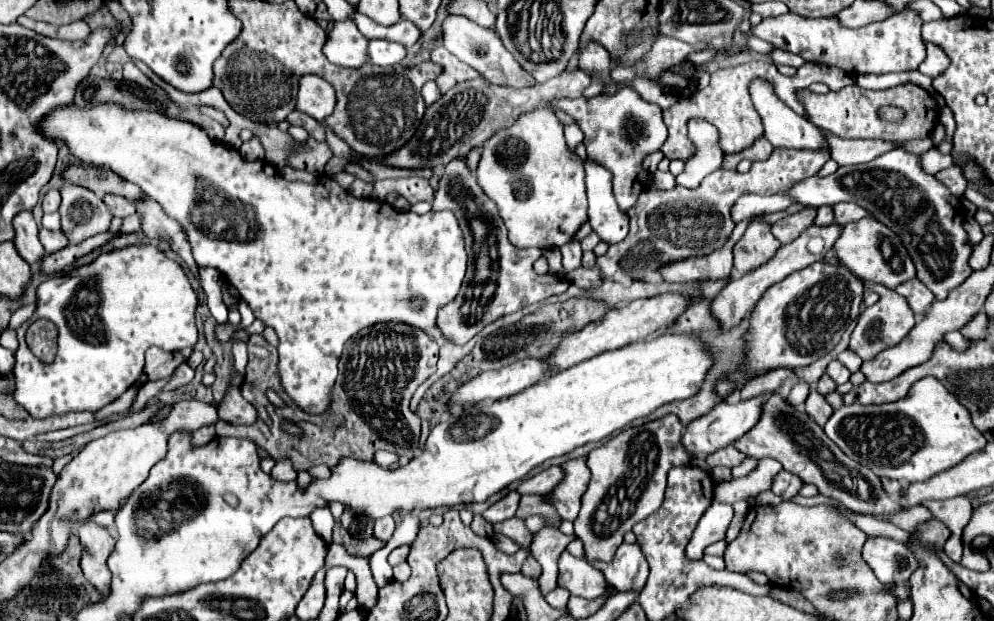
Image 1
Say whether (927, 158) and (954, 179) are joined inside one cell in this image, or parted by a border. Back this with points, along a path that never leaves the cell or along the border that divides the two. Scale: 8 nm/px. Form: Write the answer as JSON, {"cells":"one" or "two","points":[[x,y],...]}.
{"cells":"two","points":[[935,176],[939,172],[944,171],[955,165]]}

